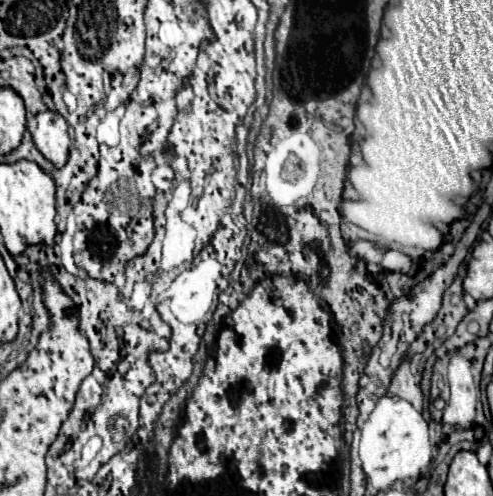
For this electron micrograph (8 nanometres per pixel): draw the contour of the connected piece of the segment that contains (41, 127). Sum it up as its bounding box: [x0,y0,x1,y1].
[31,111,71,169]

